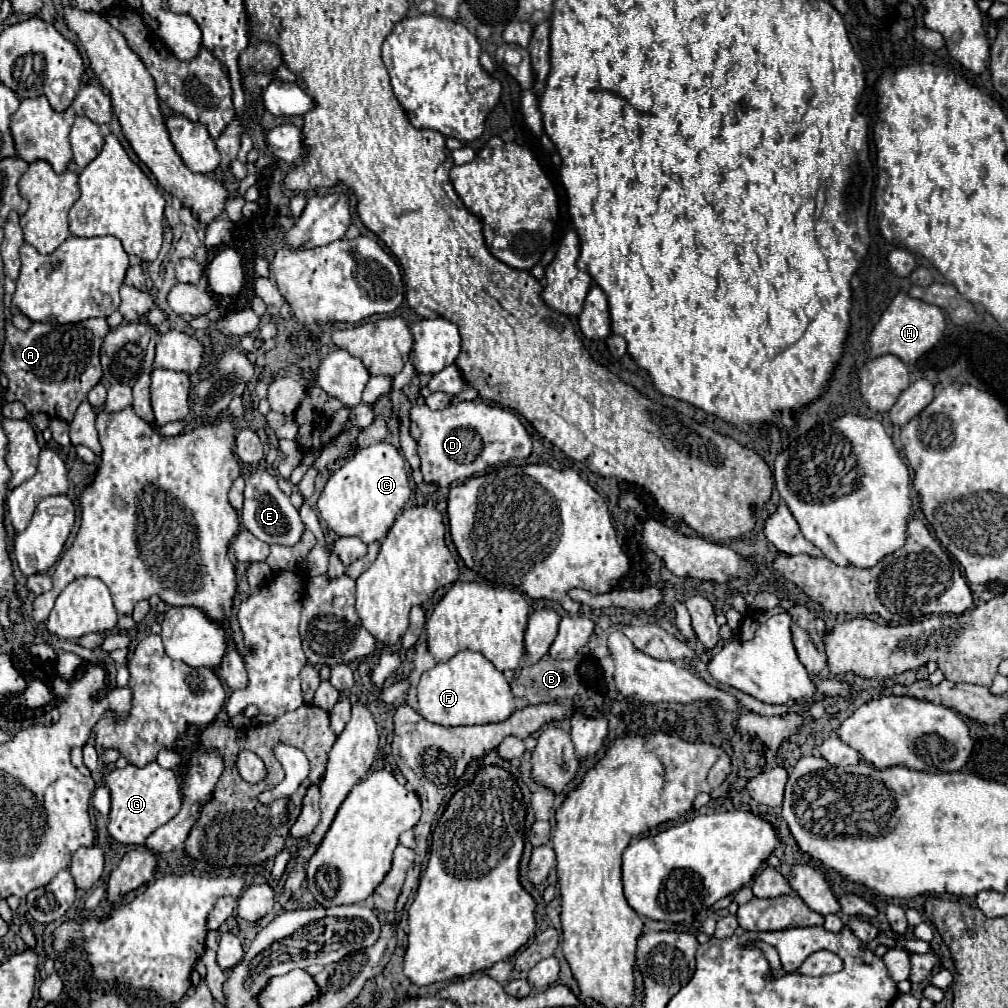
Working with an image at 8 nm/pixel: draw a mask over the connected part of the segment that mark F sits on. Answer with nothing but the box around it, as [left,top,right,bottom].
[417,651,513,725]

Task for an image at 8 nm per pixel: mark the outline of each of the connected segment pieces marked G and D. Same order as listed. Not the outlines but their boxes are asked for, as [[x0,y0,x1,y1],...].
[[105,761,181,845],[411,399,531,485]]

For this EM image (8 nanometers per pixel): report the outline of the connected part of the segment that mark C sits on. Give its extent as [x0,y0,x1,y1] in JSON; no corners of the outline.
[317,441,411,543]

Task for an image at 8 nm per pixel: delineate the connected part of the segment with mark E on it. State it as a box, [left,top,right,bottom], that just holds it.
[241,467,305,547]

